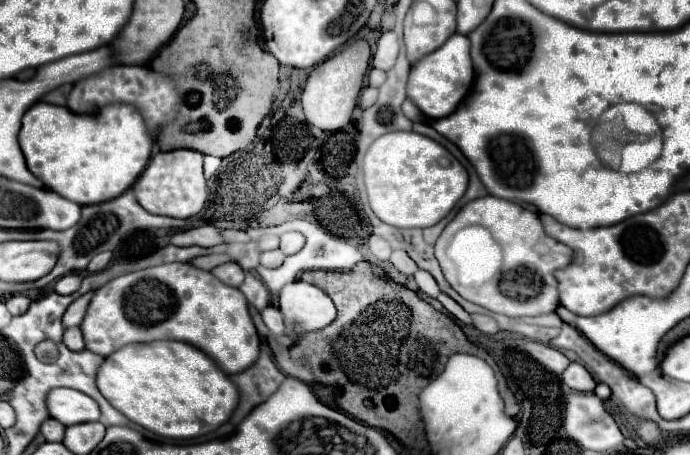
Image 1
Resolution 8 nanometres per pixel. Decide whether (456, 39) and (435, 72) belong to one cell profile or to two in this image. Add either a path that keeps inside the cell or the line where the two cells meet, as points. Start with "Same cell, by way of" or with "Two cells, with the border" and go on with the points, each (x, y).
Same cell, by way of (444, 56)

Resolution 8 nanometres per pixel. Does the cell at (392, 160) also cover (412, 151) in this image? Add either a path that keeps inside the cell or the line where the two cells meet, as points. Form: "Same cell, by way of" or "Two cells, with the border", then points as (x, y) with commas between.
Same cell, by way of (409, 145)

